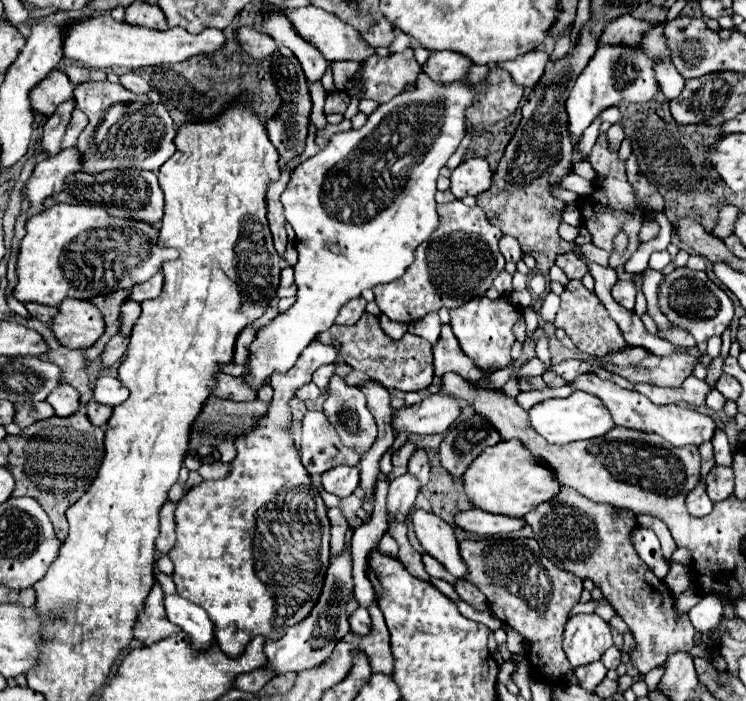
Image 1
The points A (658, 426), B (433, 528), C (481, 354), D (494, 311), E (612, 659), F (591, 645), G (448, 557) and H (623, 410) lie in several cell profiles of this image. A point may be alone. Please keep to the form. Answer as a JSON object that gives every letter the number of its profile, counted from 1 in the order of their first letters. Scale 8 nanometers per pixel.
{"A":1,"B":2,"C":3,"D":3,"E":4,"F":5,"G":2,"H":1}

